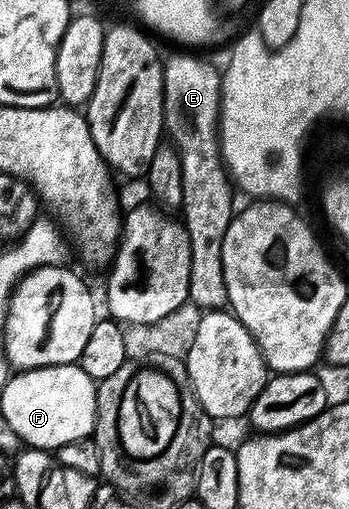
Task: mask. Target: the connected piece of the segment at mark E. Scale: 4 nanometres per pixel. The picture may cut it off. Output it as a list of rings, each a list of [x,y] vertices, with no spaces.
[[[195,54],[172,55],[164,64],[164,130],[171,146],[176,148],[182,161],[182,222],[190,237],[190,289],[188,297],[193,306],[204,311],[218,311],[228,307],[226,279],[222,273],[222,241],[234,214],[232,191],[234,184],[224,170],[224,158],[220,155],[218,120],[220,118],[219,70],[215,71],[204,59],[195,59]]]

